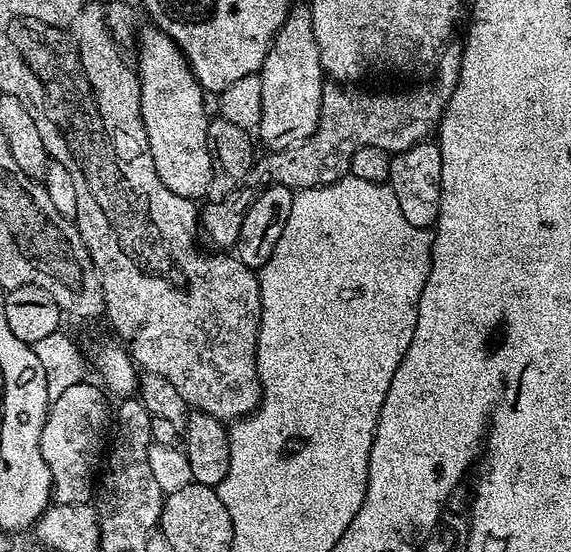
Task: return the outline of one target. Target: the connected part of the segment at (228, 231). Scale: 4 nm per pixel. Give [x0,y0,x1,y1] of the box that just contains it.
[200,45,462,248]

